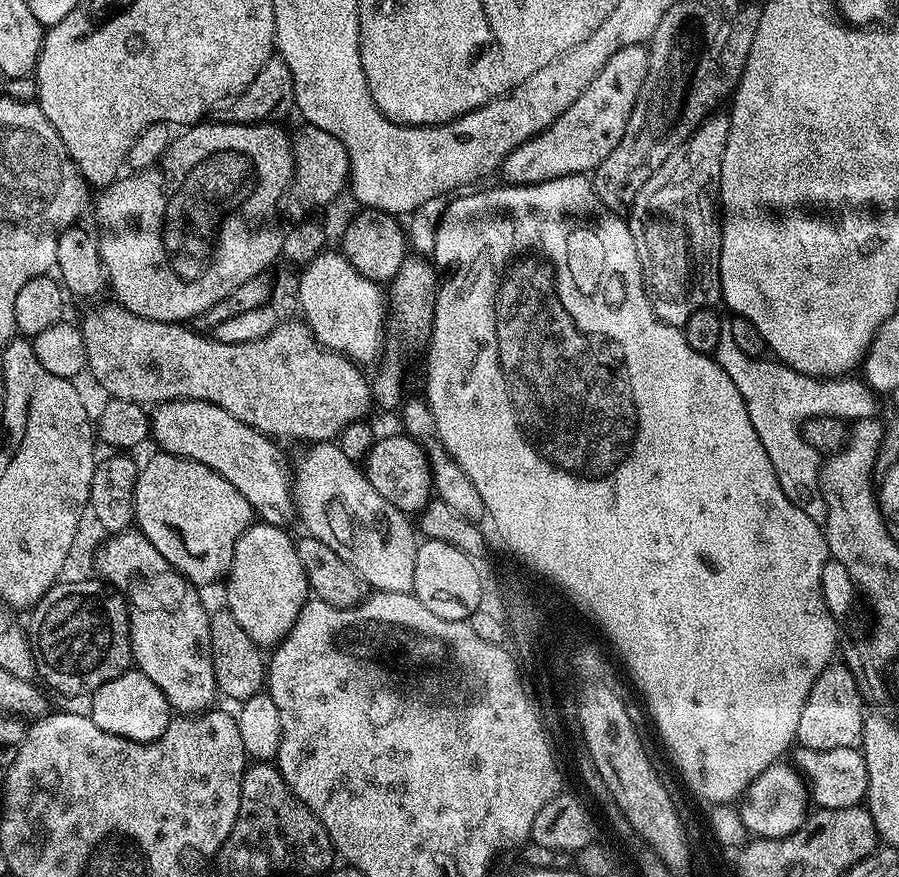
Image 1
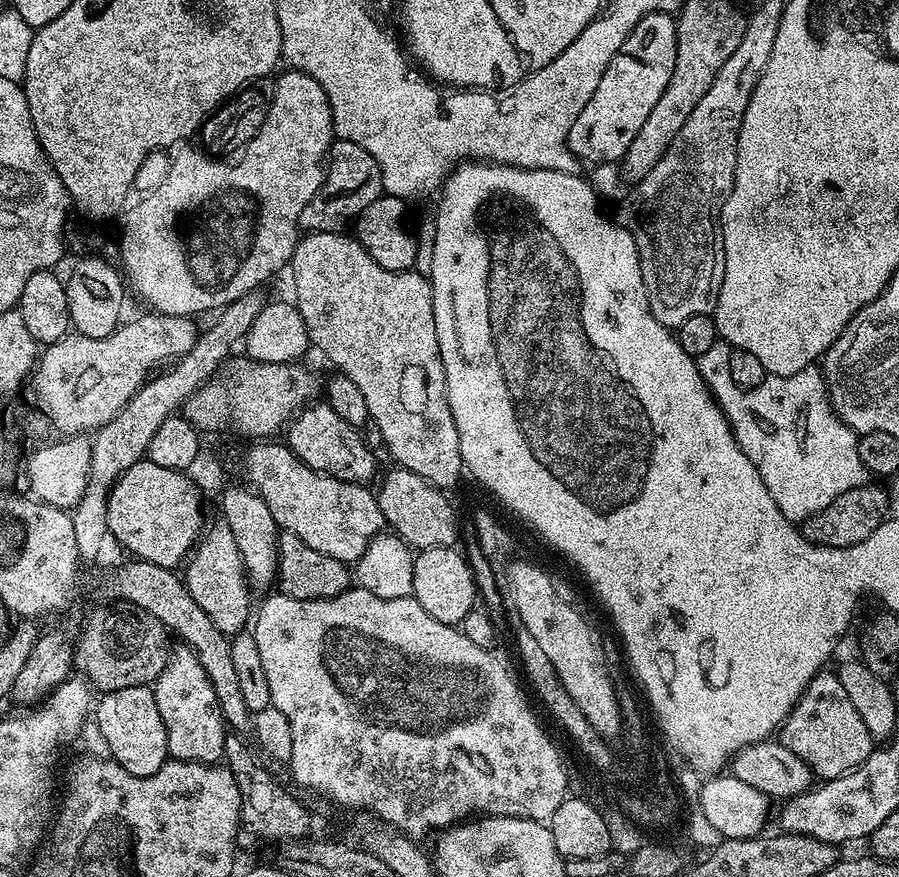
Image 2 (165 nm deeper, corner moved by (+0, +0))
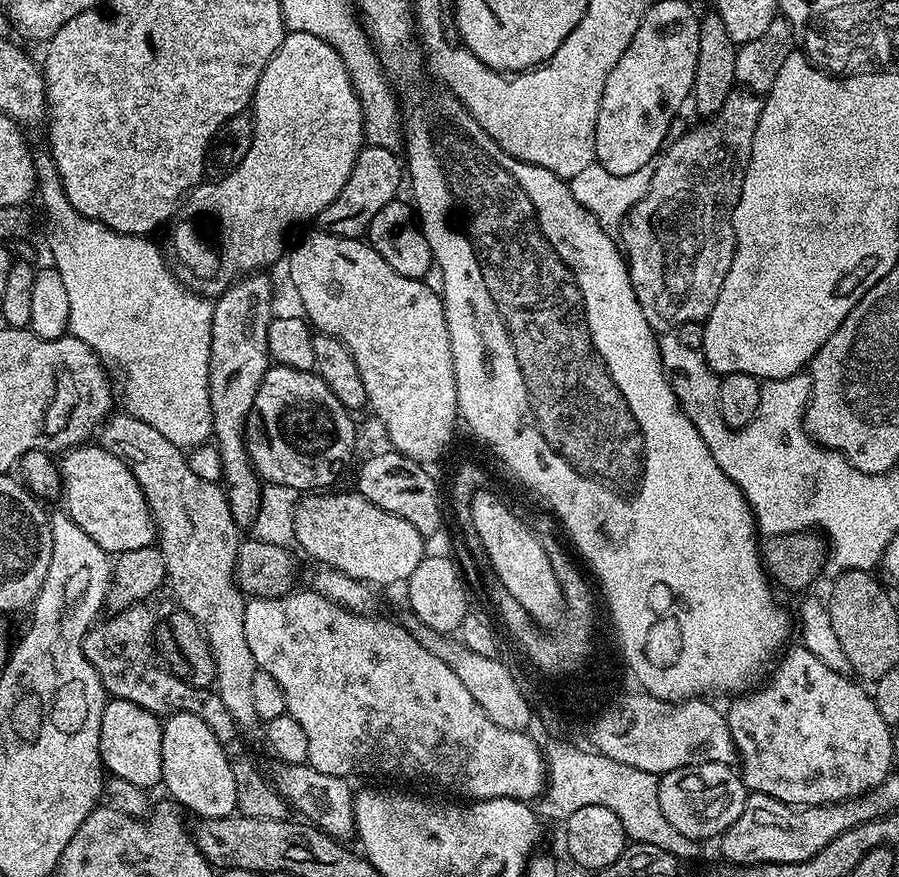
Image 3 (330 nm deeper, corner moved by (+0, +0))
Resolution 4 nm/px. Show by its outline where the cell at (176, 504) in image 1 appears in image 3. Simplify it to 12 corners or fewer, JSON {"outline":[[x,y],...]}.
{"outline":[[99,443],[63,453],[68,515],[104,552],[158,533],[132,471]]}

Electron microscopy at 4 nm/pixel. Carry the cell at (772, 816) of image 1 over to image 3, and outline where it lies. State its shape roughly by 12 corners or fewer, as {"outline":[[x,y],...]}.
{"outline":[[718,762],[660,776],[658,801],[686,838],[706,842],[742,814],[739,771]]}

